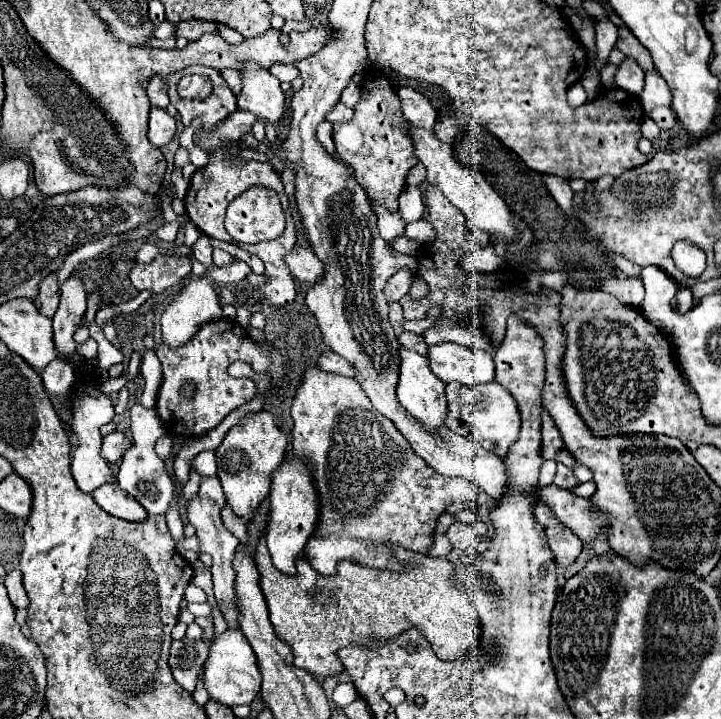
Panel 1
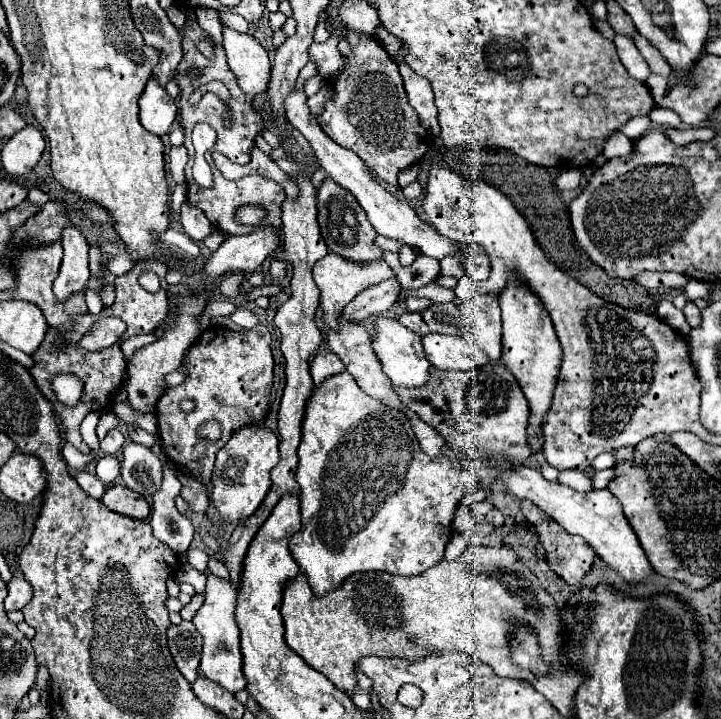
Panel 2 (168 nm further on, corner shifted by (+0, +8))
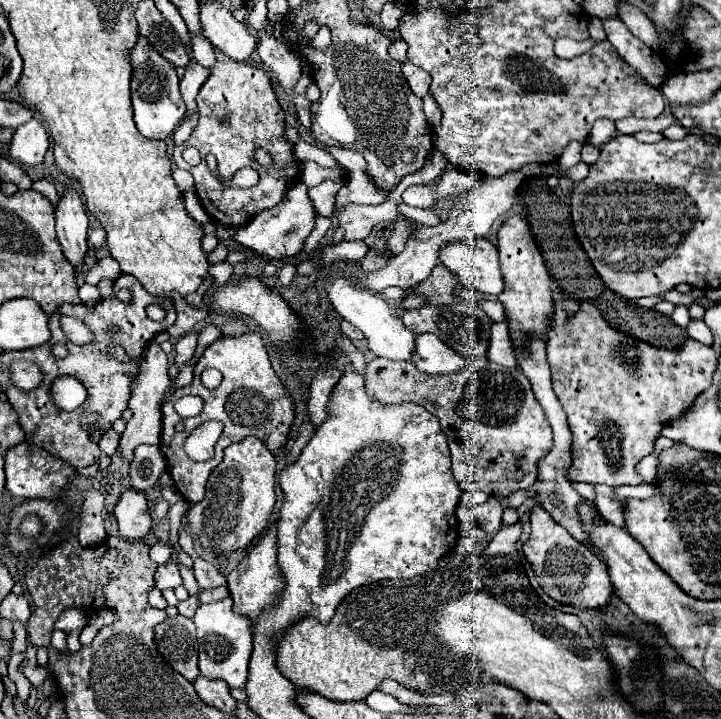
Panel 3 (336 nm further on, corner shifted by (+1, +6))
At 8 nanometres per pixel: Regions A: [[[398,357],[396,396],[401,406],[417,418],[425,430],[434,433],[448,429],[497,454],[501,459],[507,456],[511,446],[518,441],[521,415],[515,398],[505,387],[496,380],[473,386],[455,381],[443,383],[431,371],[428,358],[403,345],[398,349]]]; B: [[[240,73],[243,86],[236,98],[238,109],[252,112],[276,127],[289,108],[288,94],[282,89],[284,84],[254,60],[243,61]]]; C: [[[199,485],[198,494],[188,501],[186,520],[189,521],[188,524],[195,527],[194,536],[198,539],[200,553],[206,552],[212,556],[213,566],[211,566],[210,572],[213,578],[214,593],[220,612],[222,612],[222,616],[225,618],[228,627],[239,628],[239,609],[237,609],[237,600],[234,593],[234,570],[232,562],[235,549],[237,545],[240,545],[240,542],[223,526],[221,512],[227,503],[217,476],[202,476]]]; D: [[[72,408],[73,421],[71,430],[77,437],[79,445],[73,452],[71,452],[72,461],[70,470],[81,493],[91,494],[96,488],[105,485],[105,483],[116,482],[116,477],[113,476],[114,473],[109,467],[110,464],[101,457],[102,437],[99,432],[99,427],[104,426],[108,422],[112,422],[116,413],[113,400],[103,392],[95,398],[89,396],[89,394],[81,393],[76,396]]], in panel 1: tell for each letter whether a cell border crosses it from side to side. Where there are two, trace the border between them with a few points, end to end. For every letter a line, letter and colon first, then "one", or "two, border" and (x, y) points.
A: two, border (445, 383), (445, 414), (443, 424), (446, 428)
B: one
C: one
D: one

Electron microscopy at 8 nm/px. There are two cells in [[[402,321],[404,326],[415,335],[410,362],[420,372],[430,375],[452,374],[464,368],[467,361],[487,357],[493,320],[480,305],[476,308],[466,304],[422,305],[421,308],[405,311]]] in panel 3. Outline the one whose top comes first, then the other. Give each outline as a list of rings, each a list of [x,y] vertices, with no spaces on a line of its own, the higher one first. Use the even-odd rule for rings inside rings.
[[[452,304],[452,306],[422,305],[421,308],[405,311],[402,315],[402,321],[404,326],[408,327],[408,330],[413,332],[414,335],[436,334],[442,339],[442,342],[464,356],[467,361],[487,357],[493,320],[487,316],[480,305],[476,308],[466,304]]]
[[[431,333],[415,335],[410,362],[420,372],[430,375],[452,374],[467,364],[464,356],[449,348],[436,334]]]

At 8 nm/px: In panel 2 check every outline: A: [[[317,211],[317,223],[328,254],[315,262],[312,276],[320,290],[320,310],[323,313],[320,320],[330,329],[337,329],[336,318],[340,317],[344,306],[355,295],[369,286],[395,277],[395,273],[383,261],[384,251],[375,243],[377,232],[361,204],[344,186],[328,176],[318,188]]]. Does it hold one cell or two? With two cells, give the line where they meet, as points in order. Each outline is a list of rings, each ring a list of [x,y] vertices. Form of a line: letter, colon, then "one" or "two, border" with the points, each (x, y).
A: two, border (328, 252), (333, 251), (345, 258), (358, 262), (382, 261)

